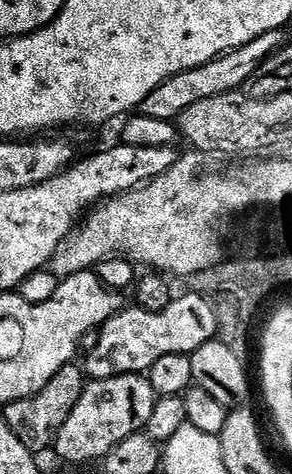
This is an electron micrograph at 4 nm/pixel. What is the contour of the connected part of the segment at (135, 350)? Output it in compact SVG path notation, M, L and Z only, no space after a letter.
M186 295L180 300L179 297L172 299L171 304L159 313L131 306L131 309L120 310L111 317L98 329L100 337L97 346L86 353L86 375L91 380L108 380L114 376L147 374L154 363L165 355L192 354L201 345L214 341L219 331L215 307L204 296Z

